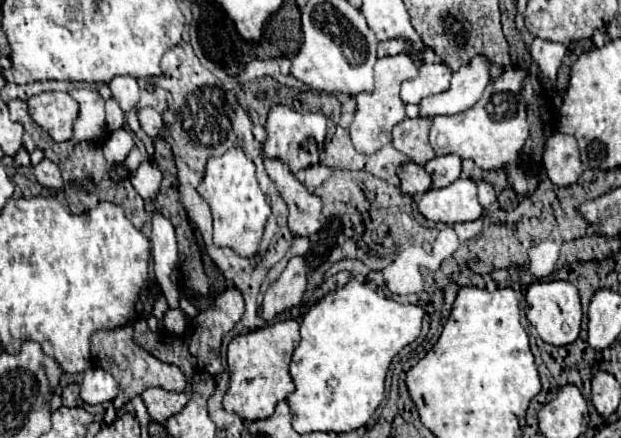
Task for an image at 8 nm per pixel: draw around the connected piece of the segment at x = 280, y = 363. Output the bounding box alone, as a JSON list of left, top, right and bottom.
[223,319,299,421]

